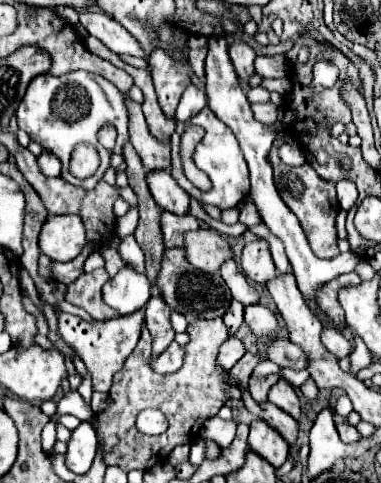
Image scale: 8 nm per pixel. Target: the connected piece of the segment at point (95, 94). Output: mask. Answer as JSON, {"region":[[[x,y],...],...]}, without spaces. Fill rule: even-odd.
{"region":[[[73,71],[65,77],[53,77],[49,73],[37,75],[29,83],[27,93],[17,107],[17,125],[19,125],[19,129],[23,129],[31,137],[31,141],[43,145],[43,149],[55,153],[61,159],[65,181],[79,185],[83,189],[93,189],[97,185],[97,181],[101,179],[101,175],[109,167],[111,153],[121,153],[123,143],[129,139],[127,111],[125,111],[123,95],[117,91],[117,87],[113,83],[103,81],[95,75],[89,75],[87,71]],[[103,123],[113,123],[117,129],[117,145],[113,151],[107,151],[97,141],[97,131],[101,129]],[[79,143],[93,145],[101,155],[101,165],[99,165],[97,173],[87,179],[77,179],[69,173],[69,157]]]}

